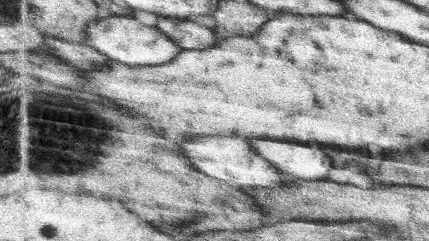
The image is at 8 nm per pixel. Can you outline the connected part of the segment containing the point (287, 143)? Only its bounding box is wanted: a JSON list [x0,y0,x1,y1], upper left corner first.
[252,137,333,181]

